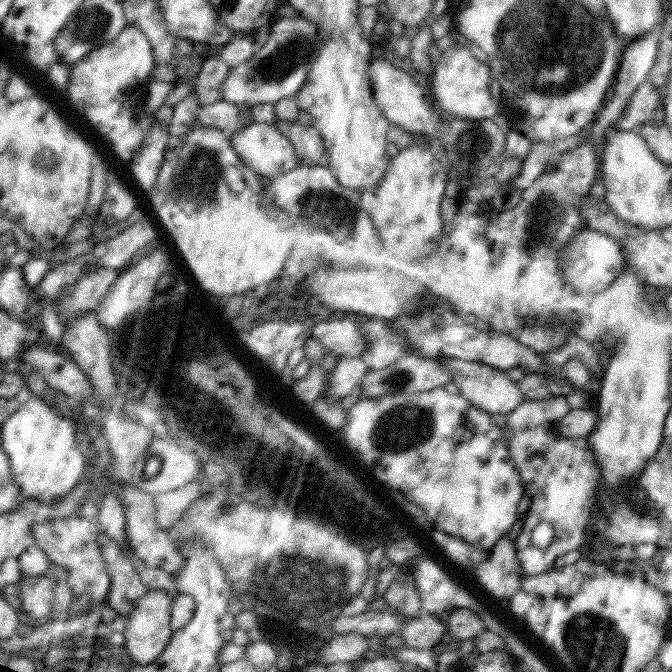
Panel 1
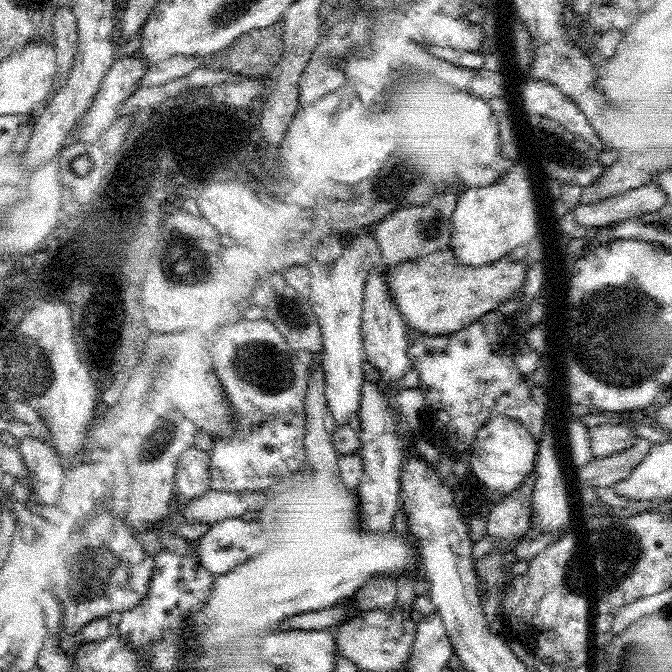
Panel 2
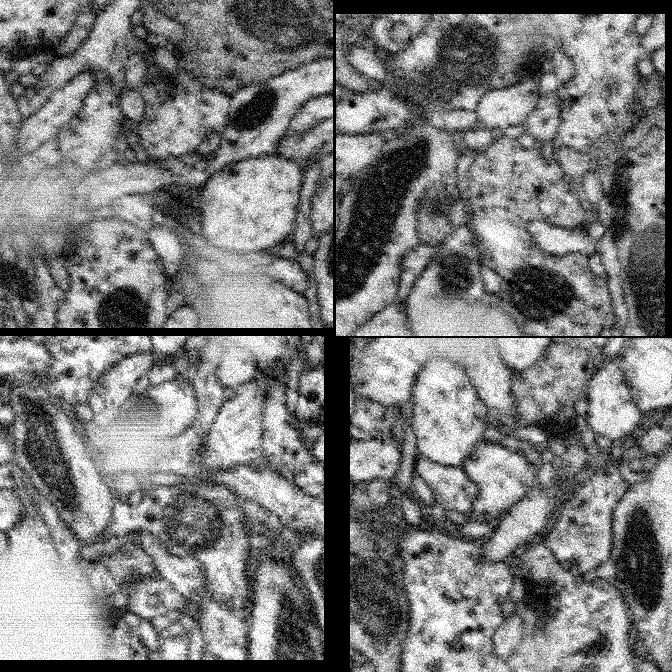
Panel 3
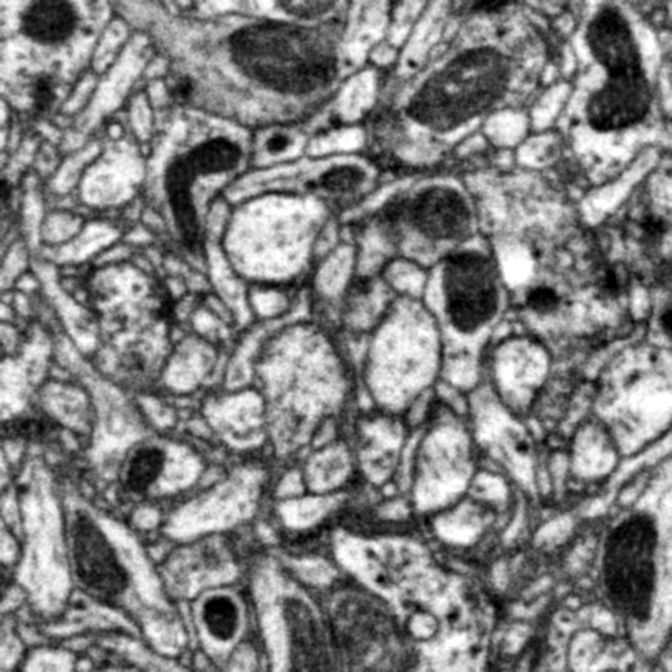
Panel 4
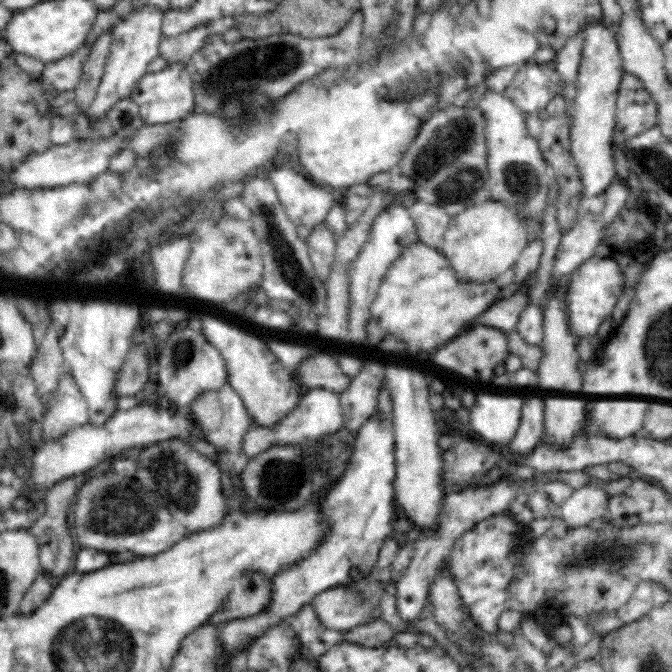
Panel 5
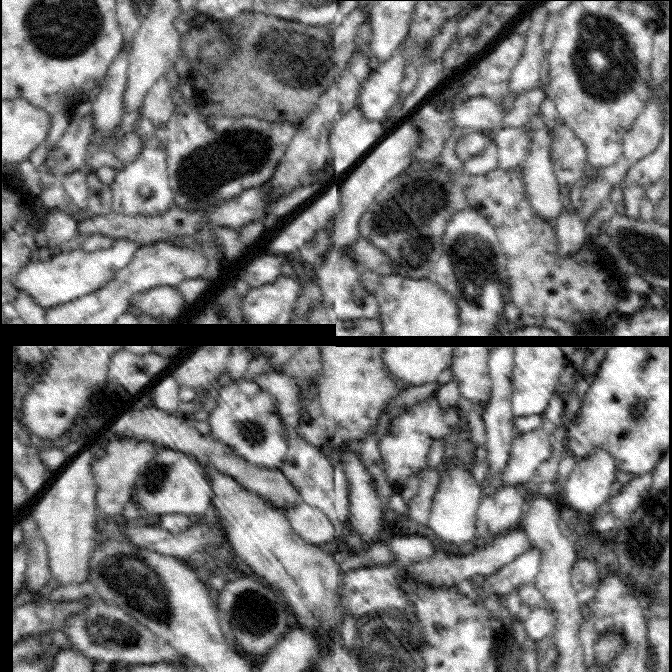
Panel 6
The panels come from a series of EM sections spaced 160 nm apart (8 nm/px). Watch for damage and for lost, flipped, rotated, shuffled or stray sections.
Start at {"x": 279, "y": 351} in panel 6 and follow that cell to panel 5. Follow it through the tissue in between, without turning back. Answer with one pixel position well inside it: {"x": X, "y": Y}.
{"x": 322, "y": 245}

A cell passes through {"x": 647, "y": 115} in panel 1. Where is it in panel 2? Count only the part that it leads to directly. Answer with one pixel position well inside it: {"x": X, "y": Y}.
{"x": 607, "y": 440}

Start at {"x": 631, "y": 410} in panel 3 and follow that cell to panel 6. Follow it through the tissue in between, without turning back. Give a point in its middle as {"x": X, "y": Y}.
{"x": 587, "y": 491}

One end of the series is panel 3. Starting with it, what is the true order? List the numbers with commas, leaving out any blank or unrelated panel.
3, 4, 6, 5, 2, 1

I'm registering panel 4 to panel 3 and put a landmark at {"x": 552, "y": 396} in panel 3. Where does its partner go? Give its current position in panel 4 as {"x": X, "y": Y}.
{"x": 545, "y": 427}

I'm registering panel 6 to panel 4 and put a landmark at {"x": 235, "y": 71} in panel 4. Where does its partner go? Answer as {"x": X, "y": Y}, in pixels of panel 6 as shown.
{"x": 247, "y": 70}

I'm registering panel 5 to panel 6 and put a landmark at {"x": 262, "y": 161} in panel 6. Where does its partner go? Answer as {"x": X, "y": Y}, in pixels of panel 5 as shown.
{"x": 284, "y": 82}

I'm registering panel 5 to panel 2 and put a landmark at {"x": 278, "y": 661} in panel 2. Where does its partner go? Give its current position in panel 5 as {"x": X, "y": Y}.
{"x": 264, "y": 622}

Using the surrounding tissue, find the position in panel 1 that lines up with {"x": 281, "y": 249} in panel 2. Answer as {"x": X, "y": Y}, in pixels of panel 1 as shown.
{"x": 304, "y": 369}

